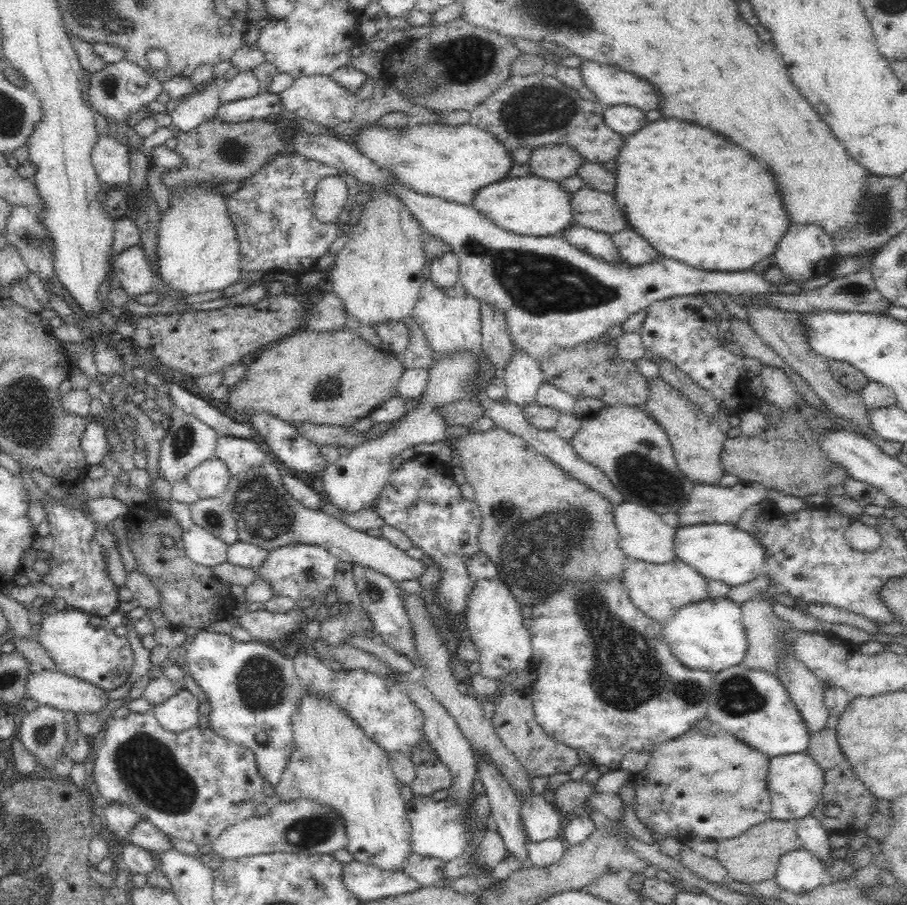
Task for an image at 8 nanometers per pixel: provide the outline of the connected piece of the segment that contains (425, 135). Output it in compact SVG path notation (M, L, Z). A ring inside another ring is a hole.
M376 122L359 127L357 134L350 137L351 140L353 139L350 144L356 147L358 152L368 157L401 184L420 194L440 197L458 204L470 205L476 191L502 180L512 166L510 151L504 147L504 144L492 137L490 133L469 123L462 124L462 126L443 126L439 123L420 124L412 127L386 129Z

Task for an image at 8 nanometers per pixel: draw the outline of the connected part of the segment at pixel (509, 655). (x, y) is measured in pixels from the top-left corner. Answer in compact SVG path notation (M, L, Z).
M475 581L475 588L468 600L465 632L472 639L472 646L476 647L480 675L500 681L512 670L518 673L529 670L532 656L531 636L522 625L521 607L502 581Z

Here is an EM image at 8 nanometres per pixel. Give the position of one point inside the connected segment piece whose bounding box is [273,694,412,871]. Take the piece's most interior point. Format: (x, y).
(334, 764)

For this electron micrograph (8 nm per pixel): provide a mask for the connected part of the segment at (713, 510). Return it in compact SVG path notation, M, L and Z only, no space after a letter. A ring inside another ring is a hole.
M739 482L734 486L717 486L710 484L698 484L693 488L693 494L688 498L684 508L676 513L680 519L680 526L694 524L732 524L737 526L743 512L748 507L761 508L767 504L770 490L763 485L754 482Z

